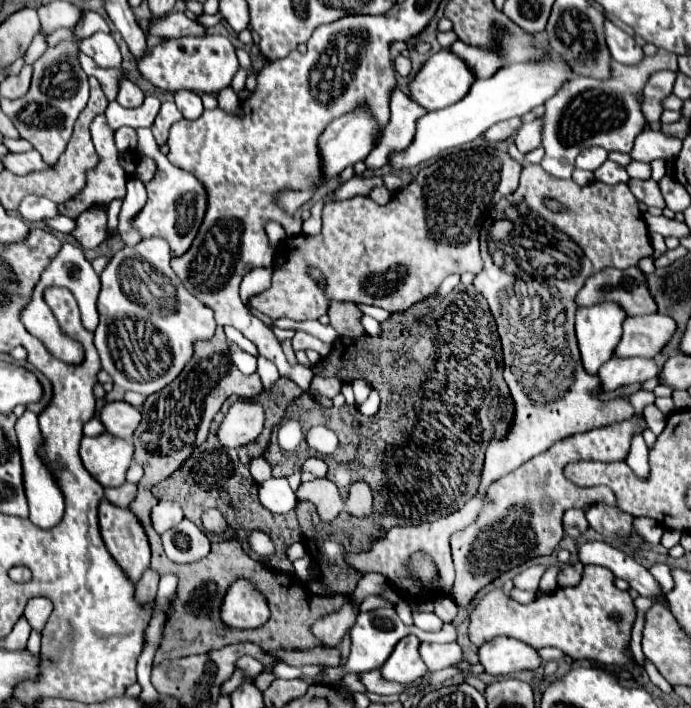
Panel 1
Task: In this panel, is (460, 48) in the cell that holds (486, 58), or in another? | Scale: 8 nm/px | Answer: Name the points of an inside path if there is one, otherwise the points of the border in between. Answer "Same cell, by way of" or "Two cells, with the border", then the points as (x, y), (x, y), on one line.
Same cell, by way of (473, 55)

